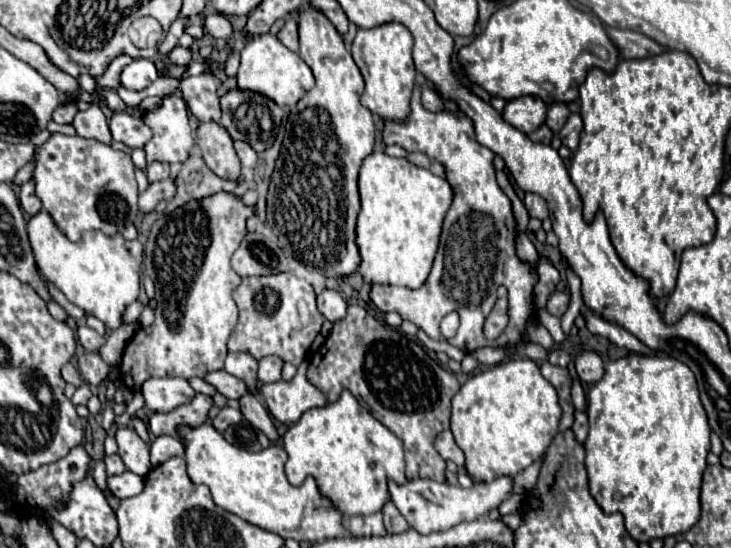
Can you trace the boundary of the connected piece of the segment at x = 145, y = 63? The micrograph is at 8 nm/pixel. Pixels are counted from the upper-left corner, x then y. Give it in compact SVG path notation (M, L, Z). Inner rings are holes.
M137 58L133 60L129 66L123 68L121 72L121 86L125 86L127 90L145 90L155 78L157 78L157 68L151 60L145 58Z

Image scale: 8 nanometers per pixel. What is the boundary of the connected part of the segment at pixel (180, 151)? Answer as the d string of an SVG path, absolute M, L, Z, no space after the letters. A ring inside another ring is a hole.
M179 94L165 96L159 108L143 114L143 120L153 130L153 138L145 146L147 164L181 164L185 158L189 158L195 140L189 128L185 100Z

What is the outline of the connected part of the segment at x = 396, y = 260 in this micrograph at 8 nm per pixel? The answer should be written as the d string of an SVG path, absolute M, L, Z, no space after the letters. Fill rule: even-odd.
M375 150L363 160L359 172L361 212L355 228L355 244L361 254L357 272L367 284L393 284L417 290L425 284L437 246L443 218L453 192L445 178L417 168L405 158L391 158Z

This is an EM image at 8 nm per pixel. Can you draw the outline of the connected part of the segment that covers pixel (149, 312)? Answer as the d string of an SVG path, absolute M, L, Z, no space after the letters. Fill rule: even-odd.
M155 298L149 301L149 303L145 306L143 312L139 316L137 322L140 327L148 327L154 321L154 310L157 306L157 301Z

